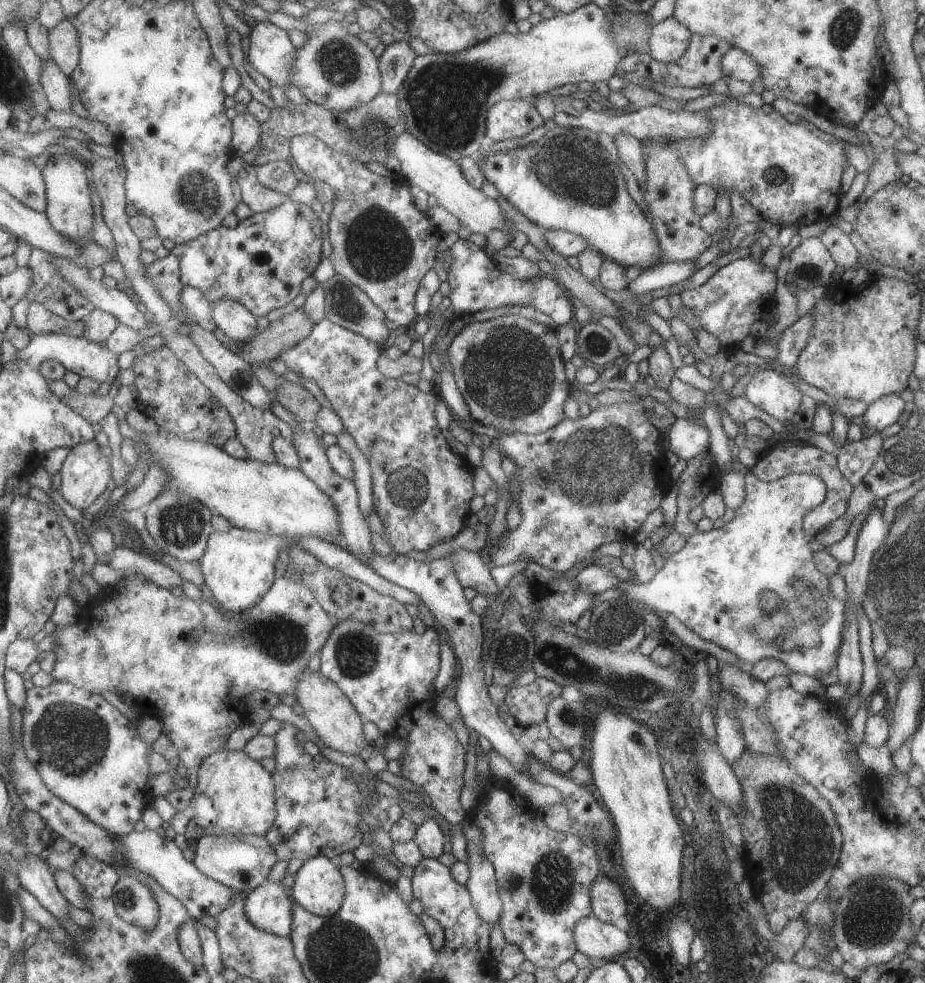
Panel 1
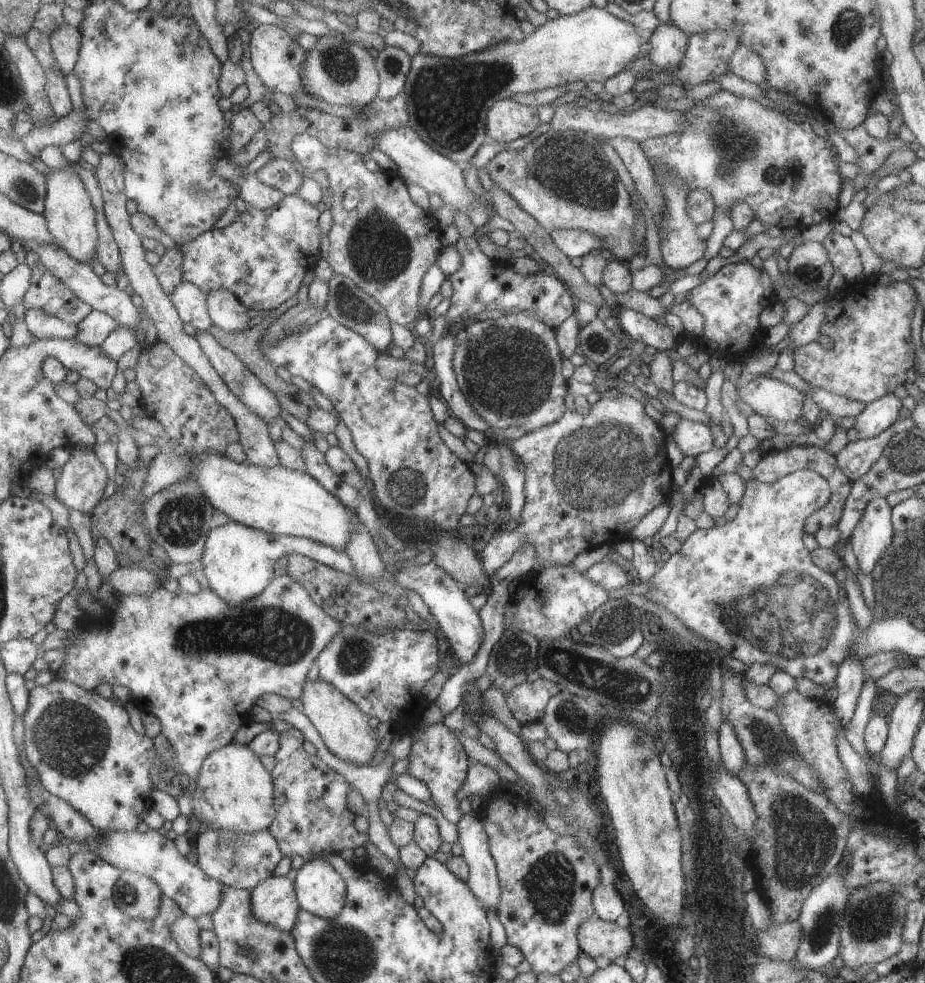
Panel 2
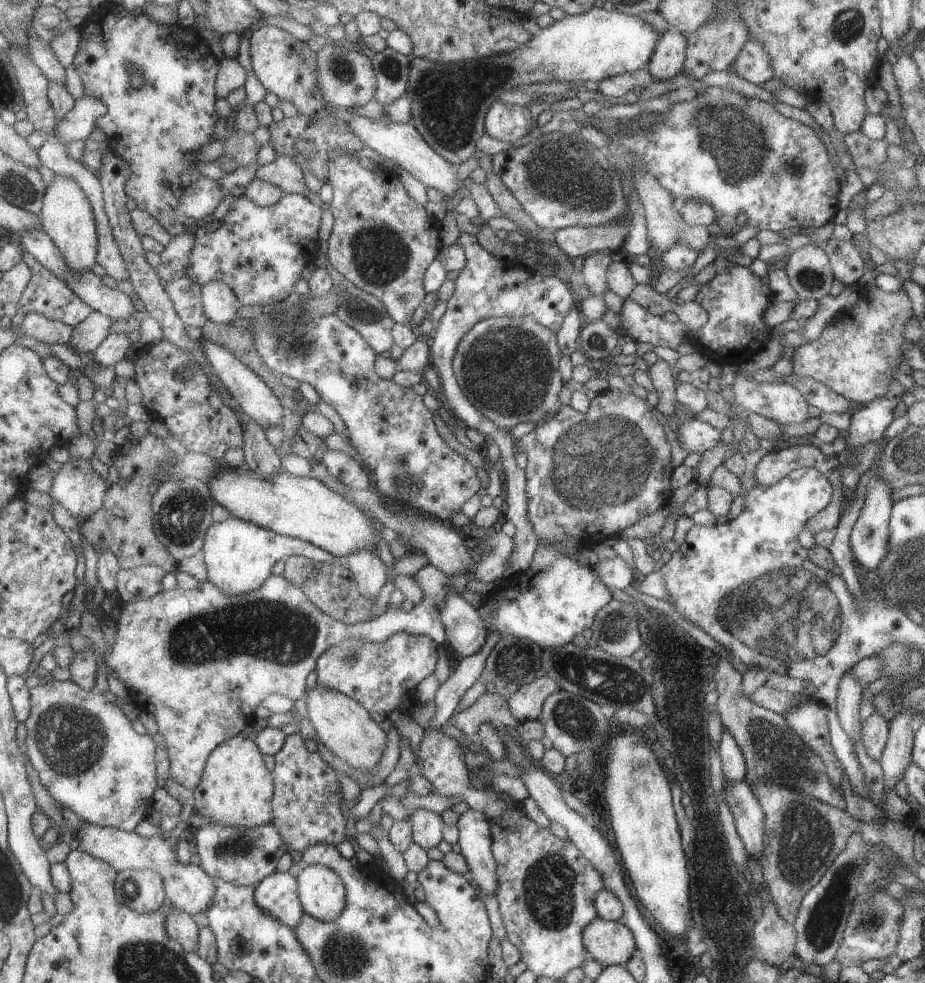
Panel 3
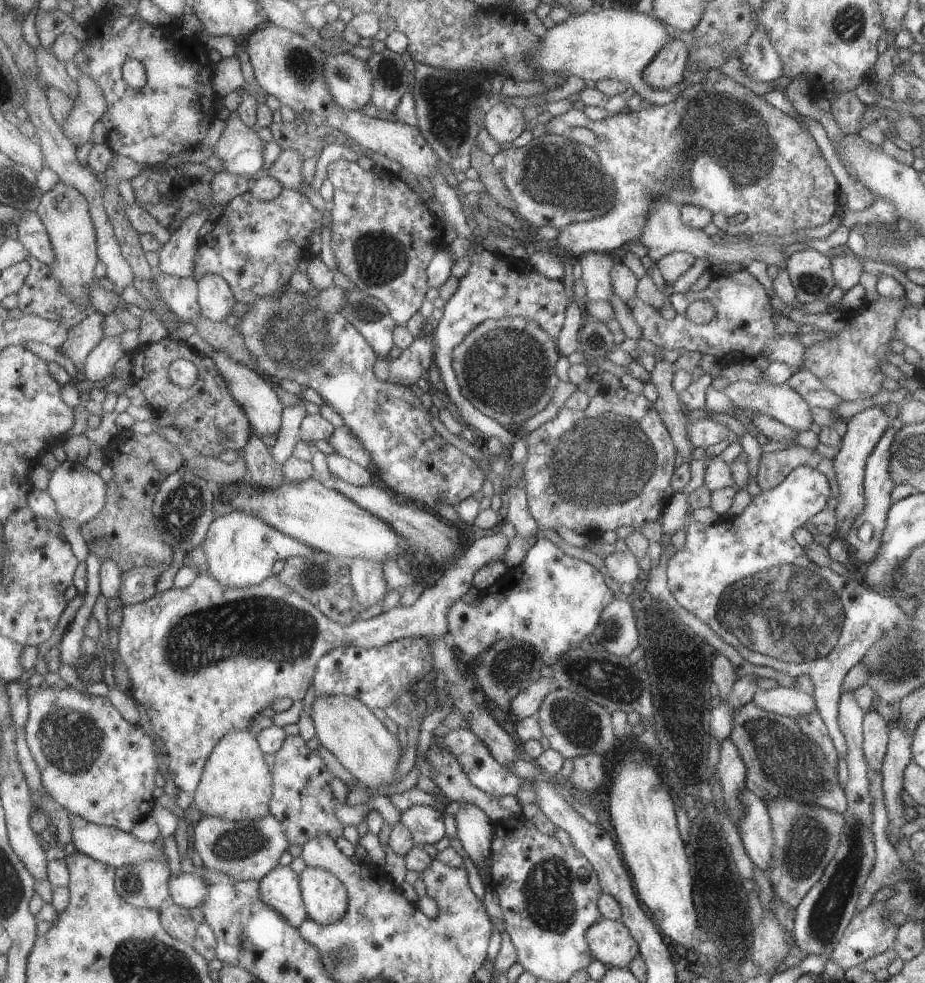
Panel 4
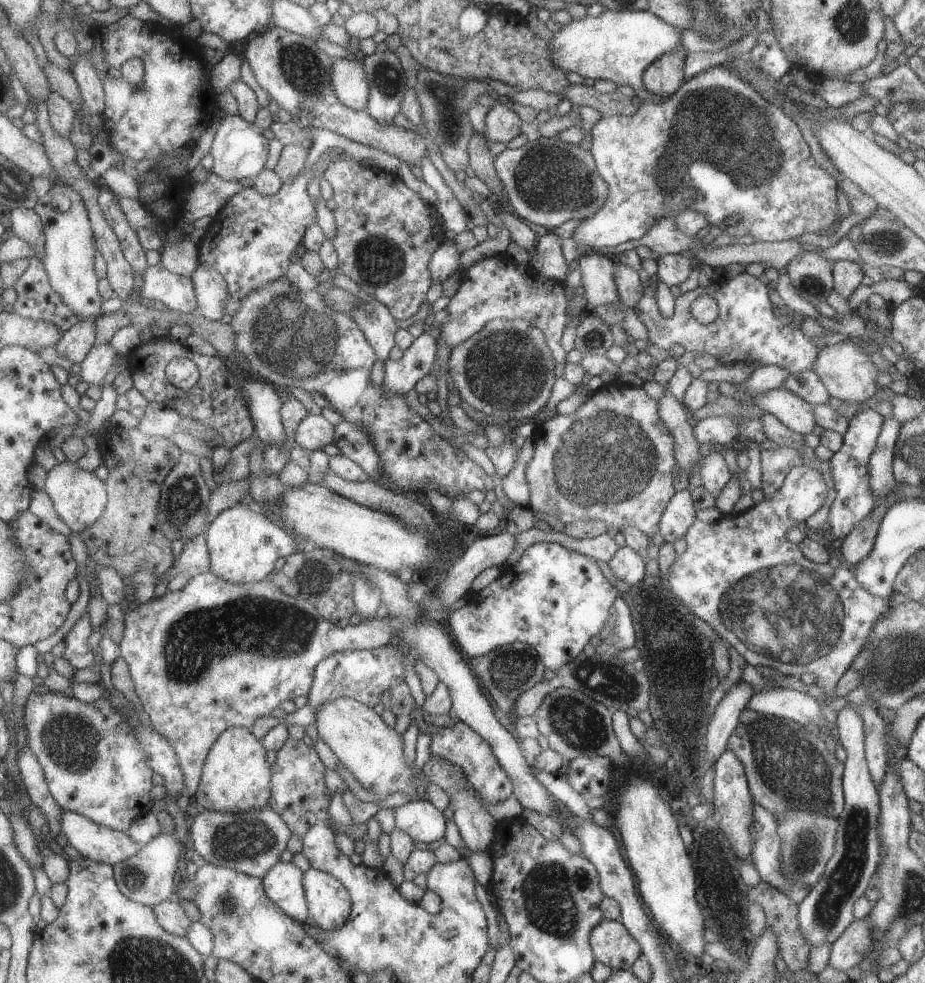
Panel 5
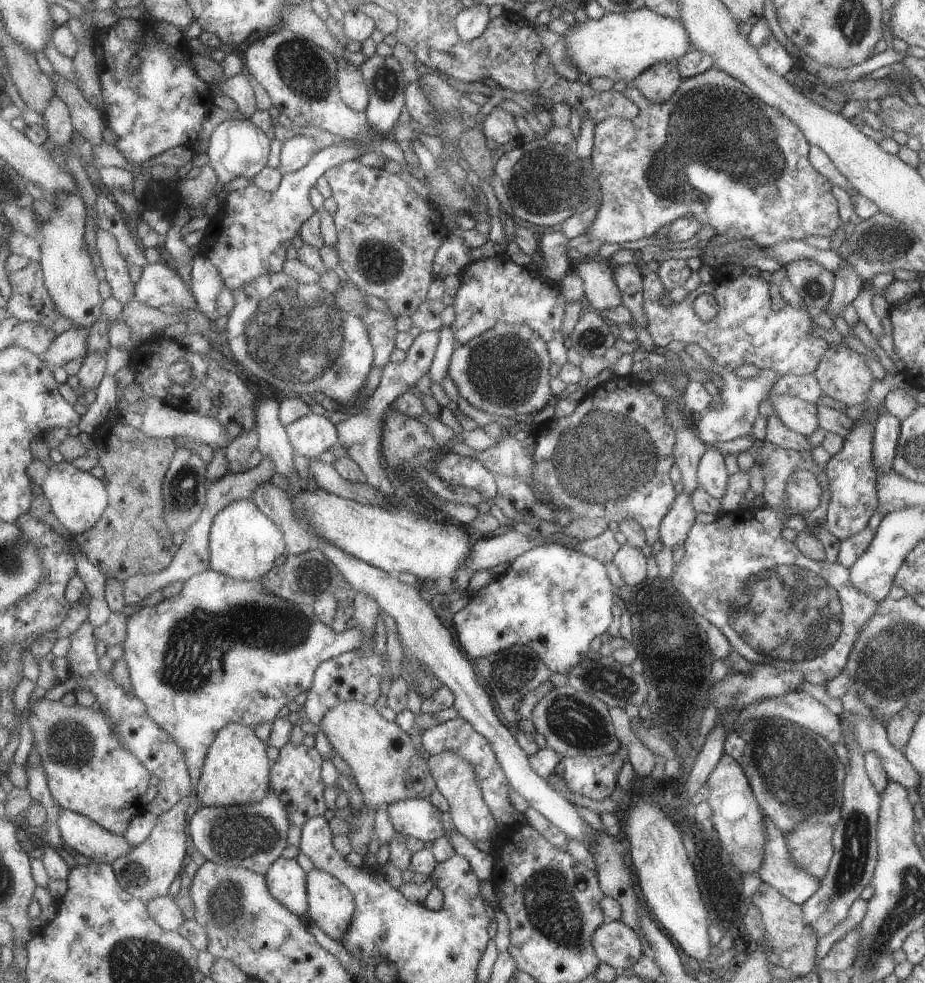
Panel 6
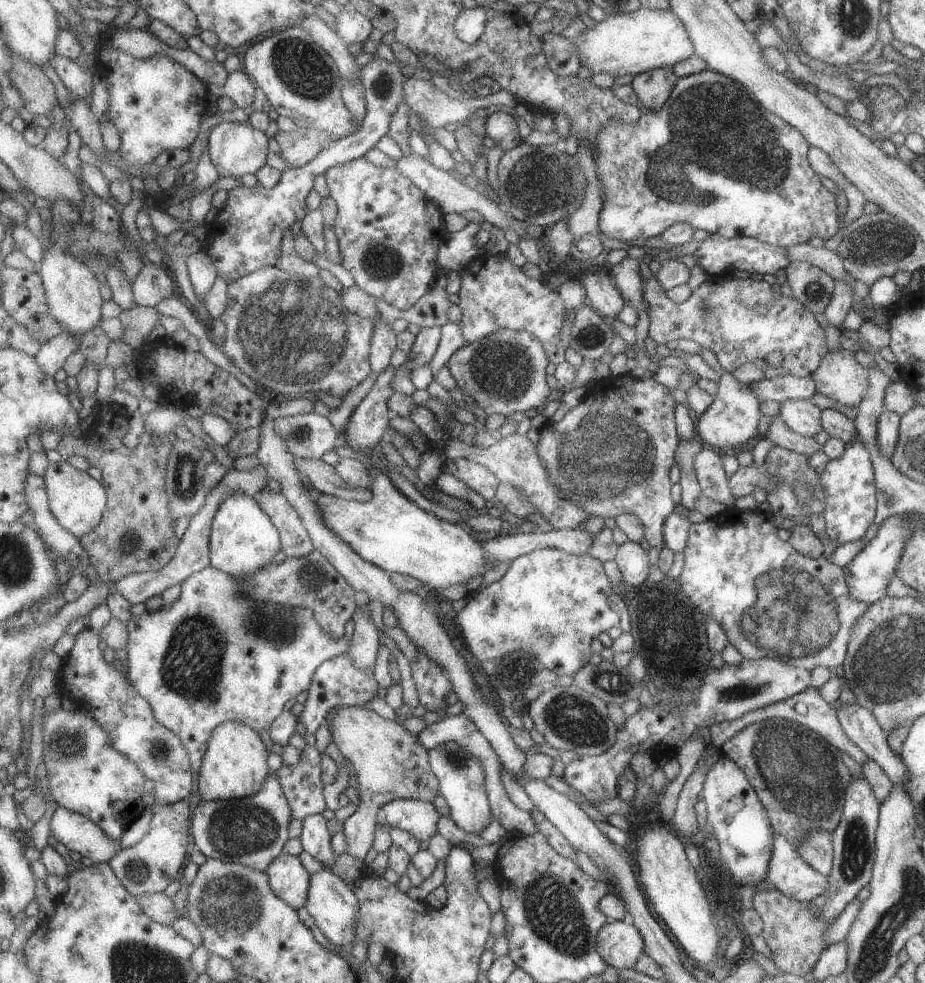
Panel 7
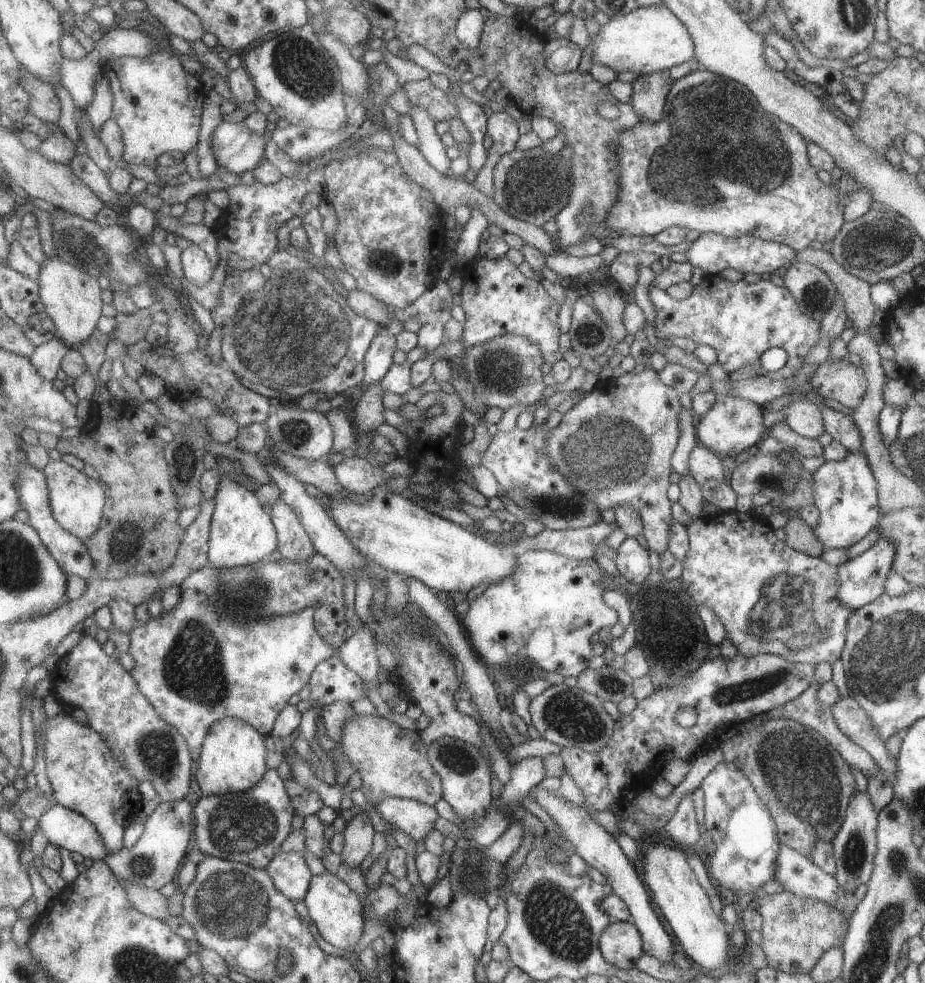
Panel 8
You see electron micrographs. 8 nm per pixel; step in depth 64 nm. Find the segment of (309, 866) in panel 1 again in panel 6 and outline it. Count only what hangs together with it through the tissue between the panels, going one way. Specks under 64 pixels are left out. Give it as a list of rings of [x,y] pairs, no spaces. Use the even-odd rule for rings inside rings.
[[[314,867],[308,872],[309,916],[331,939],[340,941],[348,934],[356,914],[356,898],[347,886],[328,871]]]

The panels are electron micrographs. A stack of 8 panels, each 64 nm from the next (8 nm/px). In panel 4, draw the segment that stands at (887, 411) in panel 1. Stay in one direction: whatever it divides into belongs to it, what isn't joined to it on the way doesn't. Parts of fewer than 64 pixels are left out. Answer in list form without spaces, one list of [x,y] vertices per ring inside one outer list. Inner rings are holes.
[[[868,404],[865,405],[861,412],[852,415],[849,420],[845,421],[846,431],[841,438],[840,449],[832,459],[839,491],[834,510],[836,518],[835,532],[842,537],[849,530],[853,519],[863,510],[864,494],[862,492],[862,480],[864,479],[864,464],[873,447],[886,431],[890,421],[889,417],[881,409],[881,405],[870,406]]]

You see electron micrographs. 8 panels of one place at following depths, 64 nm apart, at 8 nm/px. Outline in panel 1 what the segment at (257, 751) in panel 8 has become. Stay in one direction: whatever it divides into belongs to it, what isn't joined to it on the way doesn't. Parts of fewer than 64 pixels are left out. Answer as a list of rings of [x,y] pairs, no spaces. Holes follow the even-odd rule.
[[[222,750],[209,755],[197,772],[195,786],[194,815],[190,815],[194,822],[203,828],[205,834],[220,837],[221,835],[253,835],[265,837],[278,817],[276,782],[261,761],[256,761],[245,751]]]

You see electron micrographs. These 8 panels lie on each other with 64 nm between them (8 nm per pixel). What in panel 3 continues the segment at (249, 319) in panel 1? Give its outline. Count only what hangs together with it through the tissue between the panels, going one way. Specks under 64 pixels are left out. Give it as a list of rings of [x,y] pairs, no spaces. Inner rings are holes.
[[[209,281],[202,287],[202,303],[211,321],[231,325],[239,318],[243,303],[223,281]]]

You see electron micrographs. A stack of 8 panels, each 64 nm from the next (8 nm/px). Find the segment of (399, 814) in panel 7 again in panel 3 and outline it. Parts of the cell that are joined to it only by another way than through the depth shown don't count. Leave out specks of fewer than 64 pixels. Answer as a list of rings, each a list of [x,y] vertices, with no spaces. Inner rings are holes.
[[[416,809],[409,822],[414,830],[414,842],[429,850],[443,840],[444,816],[440,812]]]

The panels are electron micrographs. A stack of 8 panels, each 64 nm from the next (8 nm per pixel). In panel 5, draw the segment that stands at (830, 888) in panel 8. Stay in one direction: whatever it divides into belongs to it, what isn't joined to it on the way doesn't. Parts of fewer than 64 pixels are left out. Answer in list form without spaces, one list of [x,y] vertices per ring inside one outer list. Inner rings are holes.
[[[759,803],[752,804],[752,832],[750,862],[757,870],[760,880],[775,887],[798,905],[811,887],[791,883],[780,869],[779,845],[776,820]]]

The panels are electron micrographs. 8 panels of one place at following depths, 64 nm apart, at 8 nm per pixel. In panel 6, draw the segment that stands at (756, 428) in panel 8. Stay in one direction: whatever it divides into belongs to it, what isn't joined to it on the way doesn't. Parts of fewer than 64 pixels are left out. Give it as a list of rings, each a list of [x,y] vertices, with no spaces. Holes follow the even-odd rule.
[[[714,362],[711,370],[717,372],[718,376],[722,378],[723,384],[716,398],[720,398],[723,404],[701,413],[699,420],[695,425],[692,425],[697,438],[704,444],[713,445],[715,442],[725,442],[751,434],[751,425],[755,418],[759,416],[757,405],[768,398],[770,388],[774,386],[779,378],[778,374],[773,369],[761,369],[757,372],[756,377],[741,379],[735,375],[735,372],[715,365]]]

